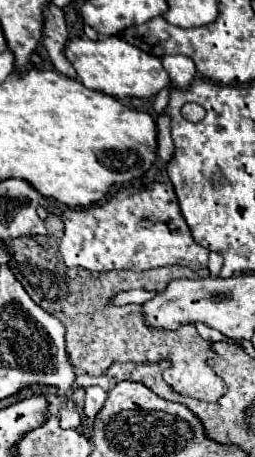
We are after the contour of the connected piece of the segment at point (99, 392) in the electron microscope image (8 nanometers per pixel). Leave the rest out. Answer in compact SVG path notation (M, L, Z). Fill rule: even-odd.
M88 387L86 389L86 405L84 405L84 427L86 427L86 437L90 439L90 435L92 435L92 431L90 431L90 427L92 427L92 421L94 421L94 415L102 409L102 405L104 405L104 401L106 401L106 397L108 397L108 393L102 389L102 387Z

